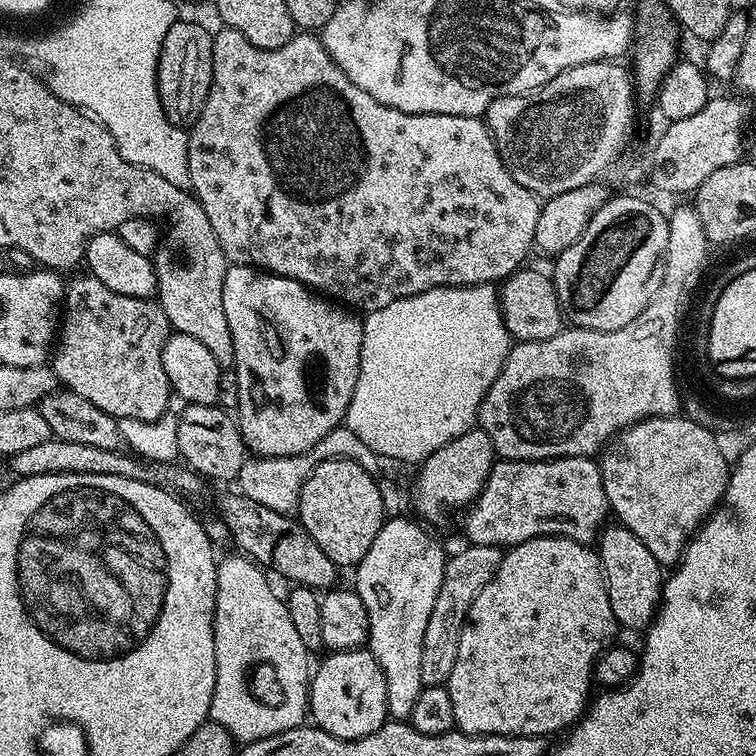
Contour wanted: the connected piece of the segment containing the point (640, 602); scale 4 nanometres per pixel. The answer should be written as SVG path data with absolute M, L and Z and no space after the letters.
M623 526L615 527L605 527L598 537L600 569L604 572L606 590L610 598L610 610L614 610L614 618L621 629L640 628L639 630L644 630L651 624L653 616L660 607L660 594L664 590L666 576L665 573L660 573L663 572L662 566L654 558L654 554L650 554L650 550L642 546L642 542L631 530Z

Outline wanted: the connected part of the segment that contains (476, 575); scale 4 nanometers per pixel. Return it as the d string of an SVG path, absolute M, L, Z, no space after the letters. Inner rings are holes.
M468 544L461 552L447 557L444 565L444 581L442 590L438 590L438 598L434 598L434 610L430 610L430 622L426 622L426 638L422 641L422 682L426 686L447 685L450 670L454 670L454 662L458 662L458 642L462 638L464 621L468 611L478 598L482 586L494 578L500 568L504 552L494 546L478 546Z

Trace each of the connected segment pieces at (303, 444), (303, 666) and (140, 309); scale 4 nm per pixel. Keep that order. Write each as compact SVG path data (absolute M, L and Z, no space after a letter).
M232 264L226 274L226 282L222 286L222 310L226 310L226 322L230 322L230 334L234 338L236 362L234 371L238 382L238 402L234 409L240 425L240 433L244 439L245 449L257 457L302 455L311 450L330 431L342 424L348 415L350 398L354 394L354 386L360 373L360 347L364 337L364 326L347 307L325 298L321 293L299 284L285 276L276 276L273 272L265 272L258 268L250 268L246 264Z
M243 554L228 556L219 561L216 566L216 621L214 622L214 650L216 651L216 681L214 682L214 698L210 702L208 715L218 726L222 726L237 742L247 742L258 738L270 738L270 734L282 734L290 730L297 723L300 715L305 715L308 689L310 687L310 653L306 646L302 646L302 638L298 638L298 630L290 623L288 605L283 599L276 597L272 584L267 580L265 569L251 561Z
M90 274L68 280L62 307L62 323L58 339L50 356L52 375L65 389L81 395L106 414L122 419L156 421L165 415L170 397L170 385L162 366L162 350L170 335L166 314L155 299L130 298L126 294L114 294L110 286L102 286L98 278Z

